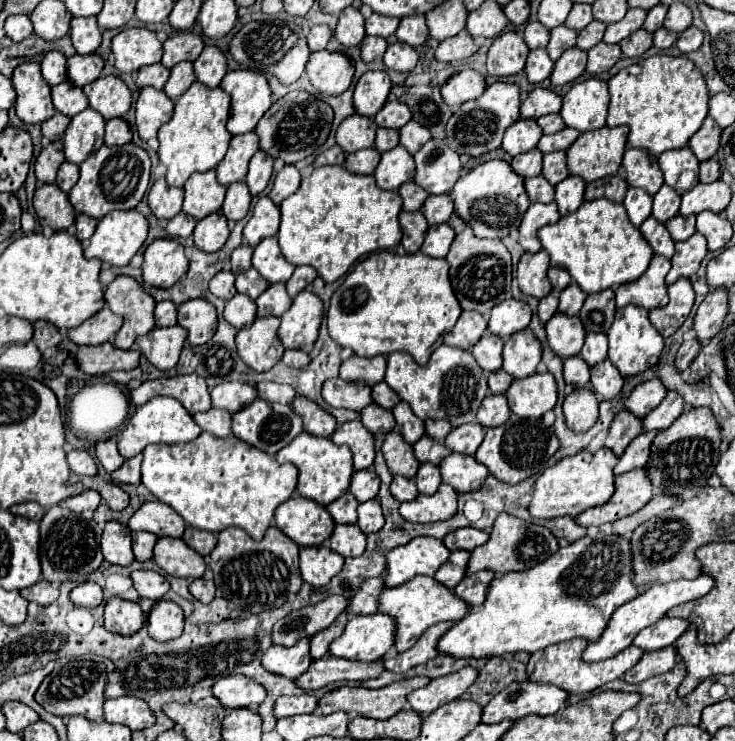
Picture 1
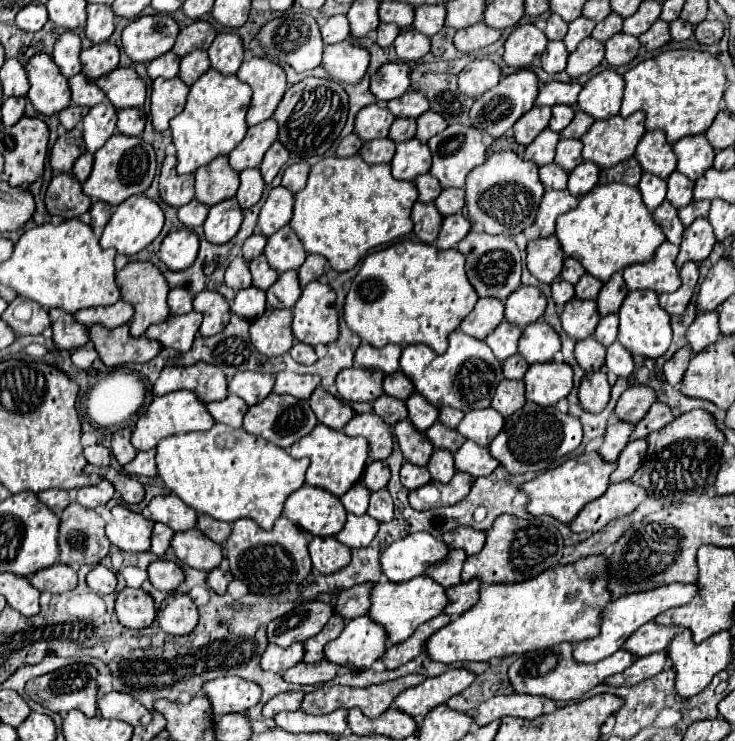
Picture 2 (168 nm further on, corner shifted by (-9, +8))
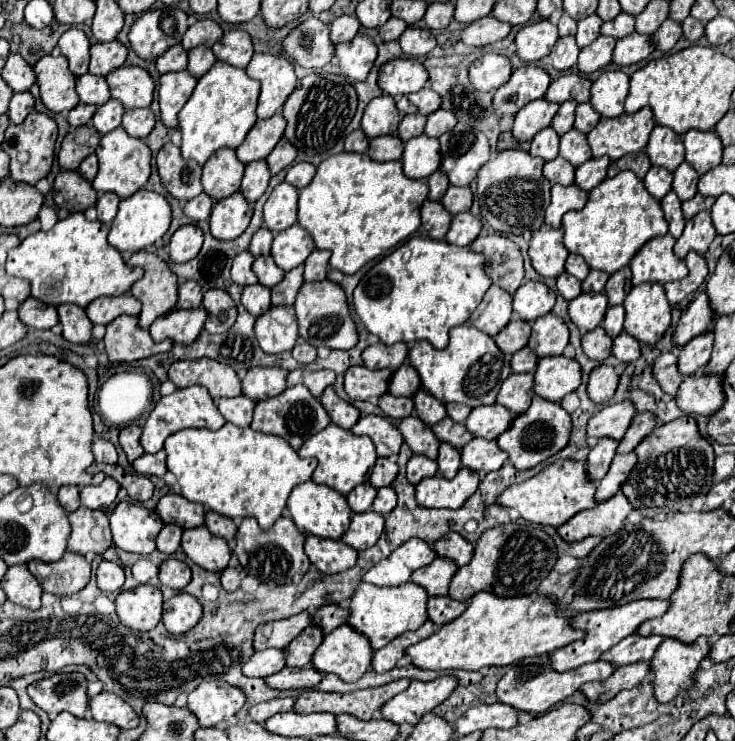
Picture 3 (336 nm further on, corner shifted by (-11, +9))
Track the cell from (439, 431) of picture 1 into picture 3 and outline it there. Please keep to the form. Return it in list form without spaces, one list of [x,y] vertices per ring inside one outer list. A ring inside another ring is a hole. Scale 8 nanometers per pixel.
[[[451,403],[451,405],[447,405],[447,415],[453,421],[457,421],[457,423],[465,423],[465,419],[469,417],[469,413],[471,413],[471,407],[467,407],[463,403]]]

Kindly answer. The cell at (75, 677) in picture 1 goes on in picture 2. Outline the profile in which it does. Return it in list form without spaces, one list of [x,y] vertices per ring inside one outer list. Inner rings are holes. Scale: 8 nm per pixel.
[[[75,662],[75,664],[69,664],[69,666],[63,666],[55,672],[49,672],[49,674],[43,674],[39,678],[33,678],[27,682],[25,690],[27,694],[39,702],[41,706],[45,706],[47,710],[53,710],[53,712],[69,712],[69,710],[81,710],[85,716],[95,716],[97,714],[97,676],[99,676],[99,670],[93,666],[93,664],[81,664],[81,662]]]

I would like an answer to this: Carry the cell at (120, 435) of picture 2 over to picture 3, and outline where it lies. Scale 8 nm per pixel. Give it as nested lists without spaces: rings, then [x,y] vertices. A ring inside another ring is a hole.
[[[129,425],[129,427],[121,429],[119,443],[121,443],[123,451],[127,453],[129,463],[133,463],[135,459],[139,459],[145,453],[145,449],[139,443],[139,437],[141,437],[141,427],[139,425]]]

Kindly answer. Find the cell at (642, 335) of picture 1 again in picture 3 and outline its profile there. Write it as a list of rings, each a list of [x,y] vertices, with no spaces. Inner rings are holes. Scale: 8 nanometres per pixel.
[[[643,283],[625,297],[625,331],[639,343],[655,345],[671,323],[671,305],[661,283]]]

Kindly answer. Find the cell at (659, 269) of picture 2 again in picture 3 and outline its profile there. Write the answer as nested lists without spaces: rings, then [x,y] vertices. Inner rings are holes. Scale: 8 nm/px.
[[[669,233],[649,239],[649,243],[645,243],[629,263],[633,271],[633,285],[647,281],[667,283],[683,279],[687,275],[687,267],[683,259],[675,257],[673,245],[675,237]]]

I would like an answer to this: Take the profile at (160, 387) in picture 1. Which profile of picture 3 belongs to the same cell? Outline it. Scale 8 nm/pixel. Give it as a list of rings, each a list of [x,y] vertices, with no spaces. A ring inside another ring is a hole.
[[[193,359],[193,361],[175,361],[169,367],[169,379],[175,387],[203,385],[209,389],[213,399],[241,395],[241,379],[237,373],[219,361],[213,359]]]

